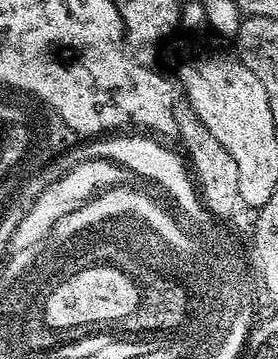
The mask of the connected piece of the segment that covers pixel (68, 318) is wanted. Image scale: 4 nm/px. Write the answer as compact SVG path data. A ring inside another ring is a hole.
M115 264L94 265L68 273L64 285L59 285L46 301L45 323L73 328L95 328L98 322L113 324L119 314L135 306L135 289L126 275L126 269Z

